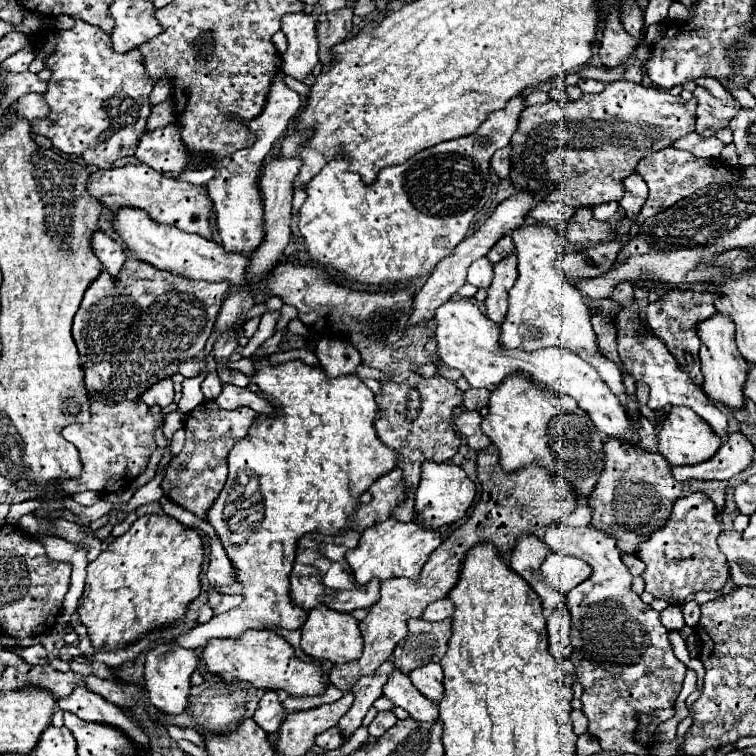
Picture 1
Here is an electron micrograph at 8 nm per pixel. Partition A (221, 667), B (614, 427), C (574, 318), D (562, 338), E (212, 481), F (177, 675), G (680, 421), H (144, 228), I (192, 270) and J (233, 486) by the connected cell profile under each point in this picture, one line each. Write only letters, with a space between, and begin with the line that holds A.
A
B
C D
E
F
G
H I
J

